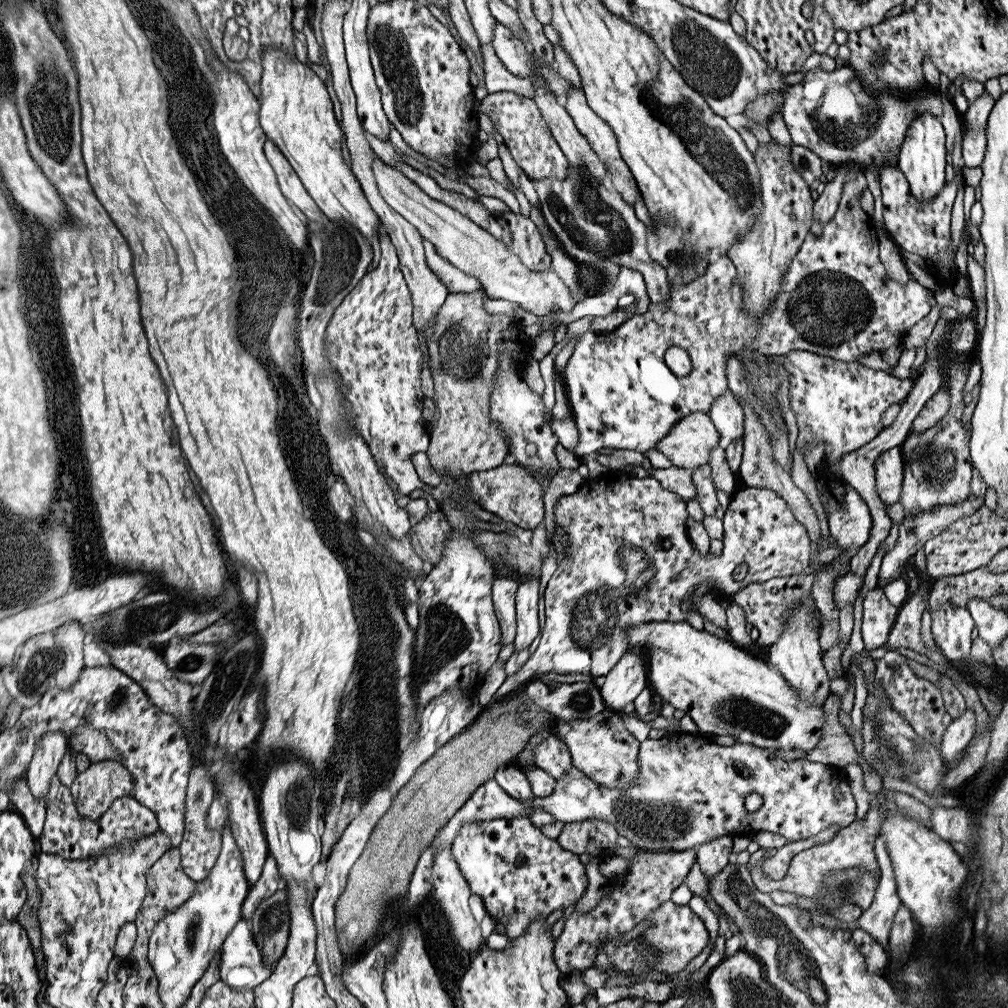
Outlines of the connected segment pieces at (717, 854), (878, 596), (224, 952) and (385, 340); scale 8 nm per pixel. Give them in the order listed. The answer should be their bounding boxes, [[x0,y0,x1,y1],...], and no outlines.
[[695,836,733,878],[861,586,901,650],[219,920,275,990],[325,238,431,496]]

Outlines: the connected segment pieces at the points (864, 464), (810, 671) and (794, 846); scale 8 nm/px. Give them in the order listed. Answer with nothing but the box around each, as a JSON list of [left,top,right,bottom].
[[831,318,949,576],[765,594,831,704],[761,826,837,882]]

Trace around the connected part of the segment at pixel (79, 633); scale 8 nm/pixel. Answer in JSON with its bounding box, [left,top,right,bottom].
[53,620,89,688]

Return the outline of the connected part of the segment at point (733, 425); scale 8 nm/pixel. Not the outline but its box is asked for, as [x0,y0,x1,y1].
[707,390,745,450]

